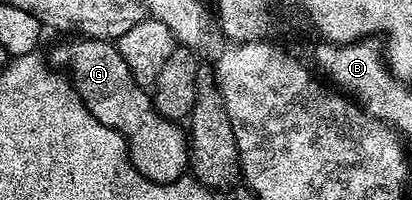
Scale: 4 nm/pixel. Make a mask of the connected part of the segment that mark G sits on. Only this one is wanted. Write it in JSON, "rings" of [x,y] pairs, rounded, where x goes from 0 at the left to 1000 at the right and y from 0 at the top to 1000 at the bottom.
{"rings":[[[187,190],[158,260],[165,375],[192,490],[250,610],[303,685],[323,825],[359,900],[410,920],[451,875],[459,840],[459,690],[437,615],[396,590],[376,550],[369,475],[340,440],[299,310],[282,215],[260,200]]]}

